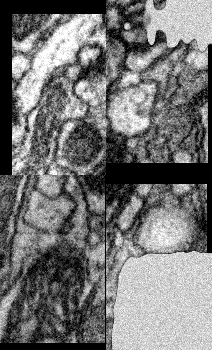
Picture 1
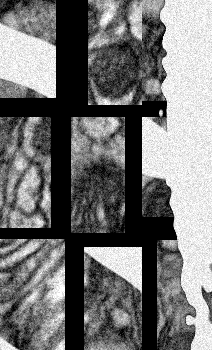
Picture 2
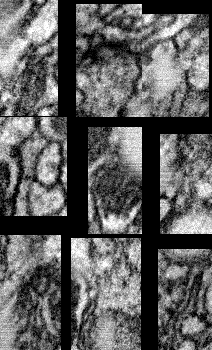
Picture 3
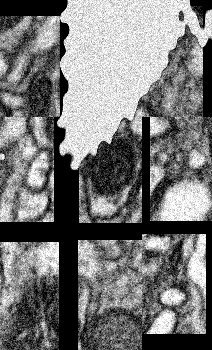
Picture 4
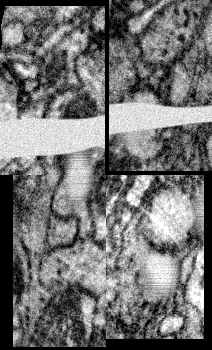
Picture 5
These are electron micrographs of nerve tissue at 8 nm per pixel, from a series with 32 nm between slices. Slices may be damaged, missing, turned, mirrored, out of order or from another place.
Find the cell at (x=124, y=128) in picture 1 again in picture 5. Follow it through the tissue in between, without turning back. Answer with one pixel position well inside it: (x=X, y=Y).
(x=144, y=144)

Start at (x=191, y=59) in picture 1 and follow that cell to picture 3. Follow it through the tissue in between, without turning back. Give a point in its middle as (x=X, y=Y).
(x=203, y=75)

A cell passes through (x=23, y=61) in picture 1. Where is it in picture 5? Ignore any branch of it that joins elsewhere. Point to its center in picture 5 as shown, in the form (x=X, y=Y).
(x=14, y=35)

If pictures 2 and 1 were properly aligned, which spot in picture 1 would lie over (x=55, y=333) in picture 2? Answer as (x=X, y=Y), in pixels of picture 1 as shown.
(x=201, y=94)

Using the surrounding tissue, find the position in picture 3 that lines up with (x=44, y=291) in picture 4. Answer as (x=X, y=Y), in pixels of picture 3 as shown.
(x=48, y=280)

